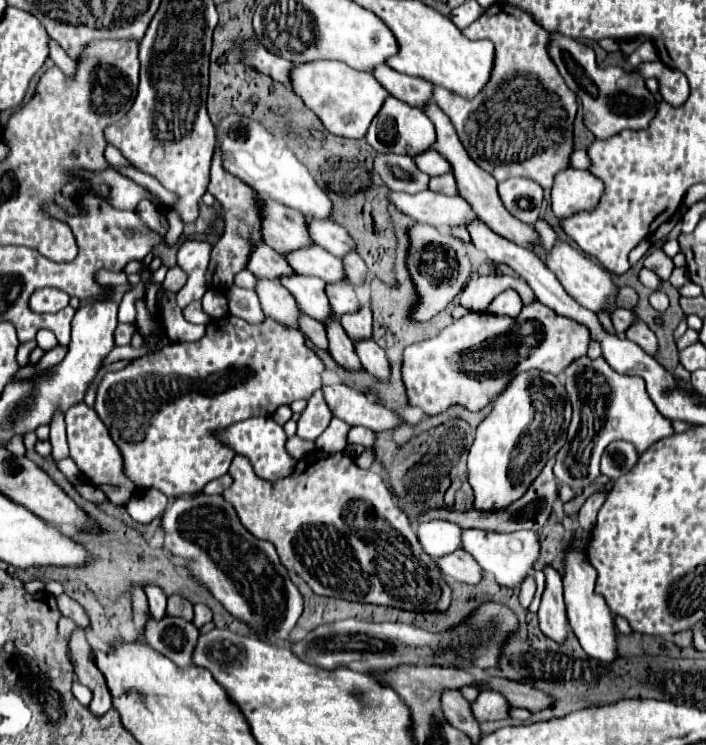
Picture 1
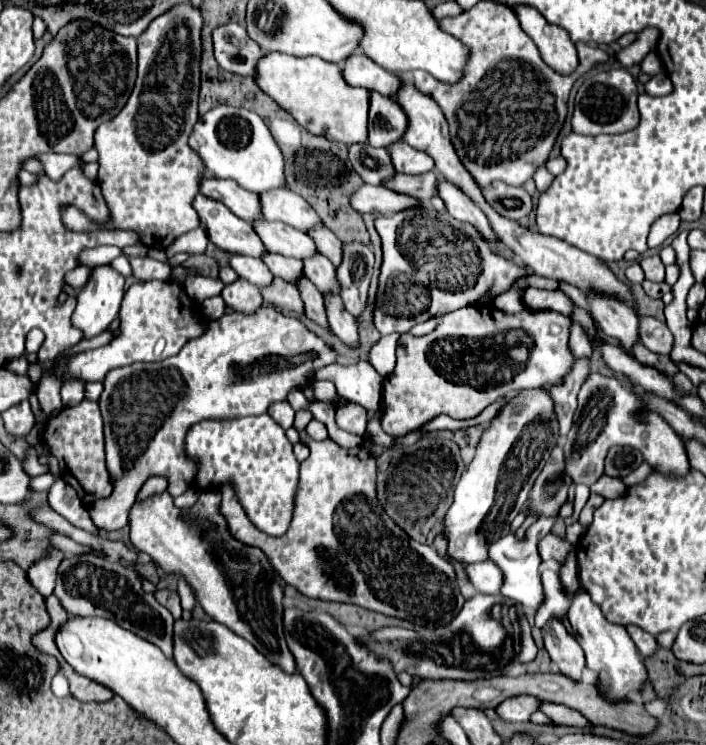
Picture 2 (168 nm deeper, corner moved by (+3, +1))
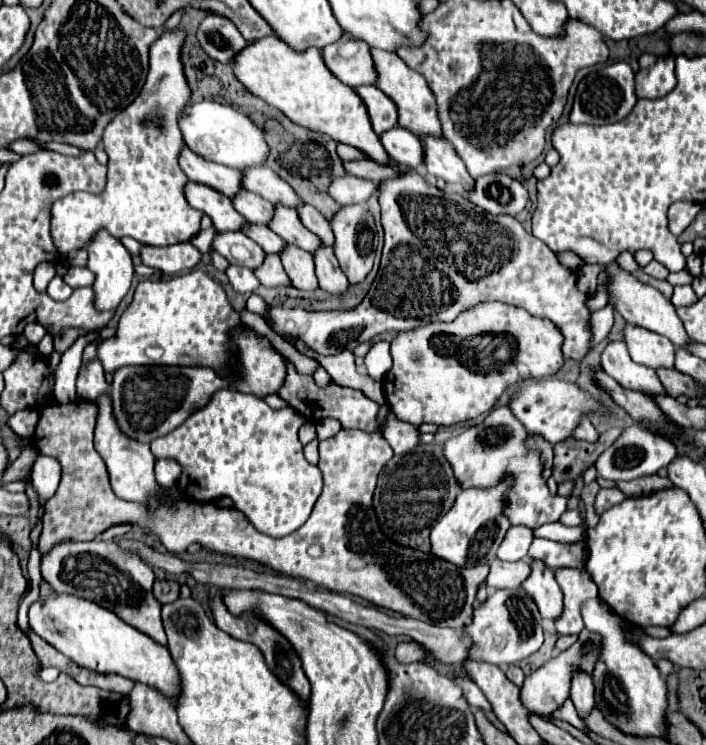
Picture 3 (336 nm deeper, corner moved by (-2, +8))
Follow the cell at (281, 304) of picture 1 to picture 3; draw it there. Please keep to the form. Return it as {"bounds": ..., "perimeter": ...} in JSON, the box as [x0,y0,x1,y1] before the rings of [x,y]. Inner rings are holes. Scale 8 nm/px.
{"bounds":[212,231,264,269],"perimeter":[[[224,231],[216,233],[212,239],[214,251],[224,255],[232,265],[244,265],[256,269],[264,261],[264,251],[242,231]]]}

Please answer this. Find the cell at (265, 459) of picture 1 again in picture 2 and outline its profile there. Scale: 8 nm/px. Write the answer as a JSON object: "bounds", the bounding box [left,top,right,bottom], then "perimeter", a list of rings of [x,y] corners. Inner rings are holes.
{"bounds":[185,414,299,536],"perimeter":[[[269,414],[237,420],[203,420],[187,432],[185,450],[199,462],[197,488],[207,490],[223,482],[233,482],[247,516],[257,528],[271,536],[287,532],[297,490],[299,462],[285,430]]]}

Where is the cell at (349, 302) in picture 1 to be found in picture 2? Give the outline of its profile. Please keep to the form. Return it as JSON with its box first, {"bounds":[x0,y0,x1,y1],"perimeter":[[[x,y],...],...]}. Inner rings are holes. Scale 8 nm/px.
{"bounds":[305,254,341,296],"perimeter":[[[319,254],[319,258],[309,258],[305,264],[307,278],[317,286],[317,290],[323,296],[339,296],[341,294],[341,284],[335,276],[335,266]]]}

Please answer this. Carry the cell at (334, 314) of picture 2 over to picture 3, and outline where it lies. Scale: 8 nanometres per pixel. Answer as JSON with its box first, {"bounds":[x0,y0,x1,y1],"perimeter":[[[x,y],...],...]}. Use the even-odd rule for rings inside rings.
{"bounds":[314,245,348,293],"perimeter":[[[320,245],[314,251],[314,263],[316,263],[316,277],[318,277],[318,285],[324,291],[332,291],[332,293],[344,293],[348,289],[348,279],[342,273],[338,259],[332,251],[330,245]]]}

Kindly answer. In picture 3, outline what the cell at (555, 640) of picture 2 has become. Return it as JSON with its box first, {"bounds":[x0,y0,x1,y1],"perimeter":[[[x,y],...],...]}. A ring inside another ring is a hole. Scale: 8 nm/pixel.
{"bounds":[570,675,594,719],"perimeter":[[[576,675],[576,679],[572,679],[570,699],[580,719],[590,715],[590,711],[594,709],[594,683],[590,675]]]}

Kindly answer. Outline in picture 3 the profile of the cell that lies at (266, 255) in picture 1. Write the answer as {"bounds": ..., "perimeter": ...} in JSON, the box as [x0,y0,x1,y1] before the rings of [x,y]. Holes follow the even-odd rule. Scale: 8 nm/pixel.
{"bounds":[184,181,246,231],"perimeter":[[[188,181],[184,185],[184,197],[190,203],[190,207],[206,213],[212,219],[216,231],[240,231],[246,223],[246,219],[240,219],[240,215],[236,215],[230,197],[222,195],[220,191],[208,185]]]}

